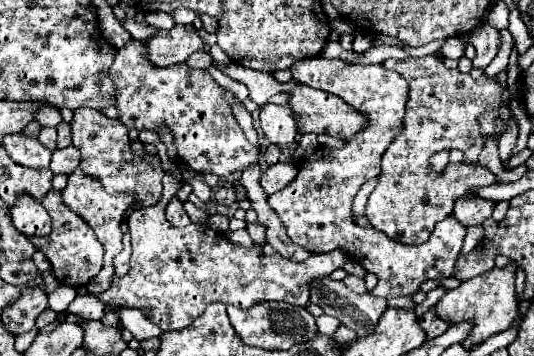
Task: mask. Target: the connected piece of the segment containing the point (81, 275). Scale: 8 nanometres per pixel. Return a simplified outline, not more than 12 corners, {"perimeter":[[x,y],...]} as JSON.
{"perimeter":[[51,189],[49,235],[29,237],[63,285],[83,287],[103,267],[103,245]]}

